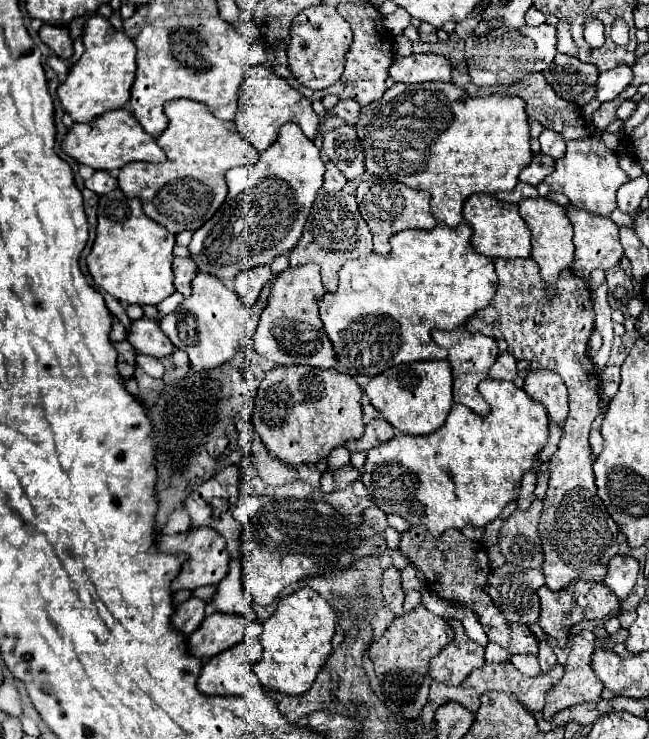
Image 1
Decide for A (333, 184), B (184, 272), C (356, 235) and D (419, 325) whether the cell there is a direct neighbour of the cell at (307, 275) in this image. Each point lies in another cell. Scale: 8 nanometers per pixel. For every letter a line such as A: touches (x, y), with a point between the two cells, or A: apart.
A: apart
B: apart
C: touches (319, 271)
D: touches (324, 330)

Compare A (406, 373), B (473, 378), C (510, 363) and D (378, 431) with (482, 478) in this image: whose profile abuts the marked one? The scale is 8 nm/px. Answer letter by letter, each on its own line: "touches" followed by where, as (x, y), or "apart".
A: touches (431, 431)
B: touches (484, 399)
C: touches (500, 379)
D: touches (380, 443)

